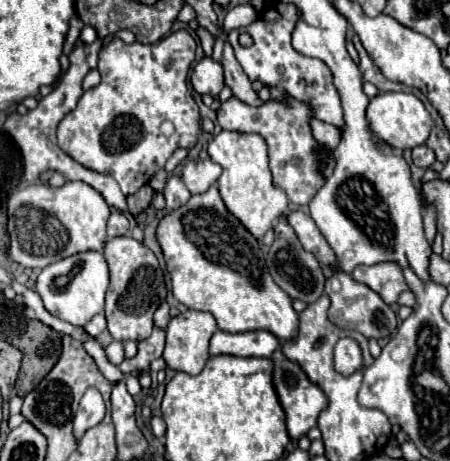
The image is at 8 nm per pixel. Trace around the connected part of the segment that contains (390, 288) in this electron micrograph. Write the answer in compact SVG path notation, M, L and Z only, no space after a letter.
M376 263L370 267L360 265L354 269L352 277L374 289L388 305L396 303L400 293L408 289L402 267L398 263Z

